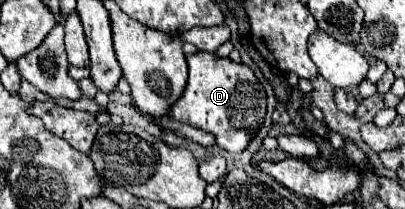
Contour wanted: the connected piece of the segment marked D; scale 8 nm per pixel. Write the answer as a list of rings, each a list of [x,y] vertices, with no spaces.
[[[197,51],[187,55],[187,65],[187,87],[183,97],[171,107],[169,117],[213,133],[217,145],[229,153],[243,151],[265,119],[267,101],[263,85],[245,63],[233,63],[231,59],[221,59],[215,53]]]

